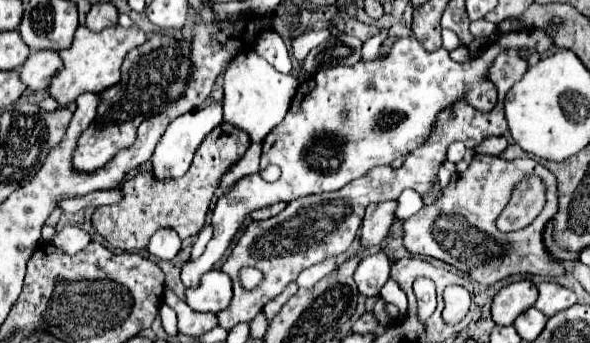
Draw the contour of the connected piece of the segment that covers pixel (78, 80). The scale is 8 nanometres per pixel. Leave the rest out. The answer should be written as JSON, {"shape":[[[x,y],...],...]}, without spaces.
{"shape":[[[81,24],[75,32],[75,40],[73,40],[71,48],[65,48],[59,52],[63,61],[63,69],[59,74],[55,74],[51,80],[51,86],[49,86],[51,96],[61,106],[65,106],[65,104],[77,100],[77,96],[81,96],[85,92],[99,94],[101,90],[115,86],[119,82],[119,76],[121,76],[123,58],[127,56],[127,52],[131,48],[141,46],[145,40],[147,40],[147,36],[135,24],[131,28],[117,26],[117,28],[105,28],[101,32],[93,32],[85,24]]]}

